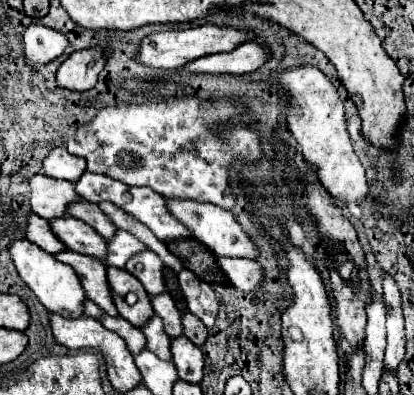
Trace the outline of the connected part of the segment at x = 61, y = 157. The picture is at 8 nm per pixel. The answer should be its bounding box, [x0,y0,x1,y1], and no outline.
[42,146,86,182]

